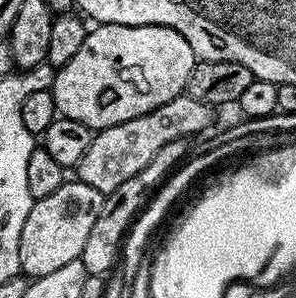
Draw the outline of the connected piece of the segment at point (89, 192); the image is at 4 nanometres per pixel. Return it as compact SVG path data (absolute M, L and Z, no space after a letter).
M67 181L49 197L35 199L30 207L24 229L20 229L20 271L31 280L56 273L68 261L81 259L84 241L92 233L92 224L100 217L103 195L100 189L77 181Z

